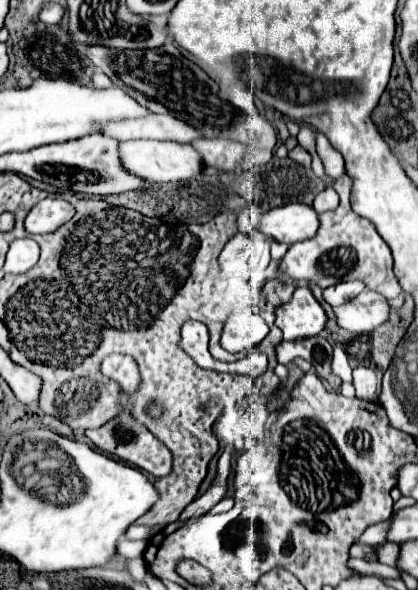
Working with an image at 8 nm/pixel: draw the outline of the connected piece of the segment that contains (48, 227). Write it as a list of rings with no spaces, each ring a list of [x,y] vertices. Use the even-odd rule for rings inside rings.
[[[43,199],[39,201],[25,219],[29,233],[51,233],[75,215],[75,207],[65,199]]]

